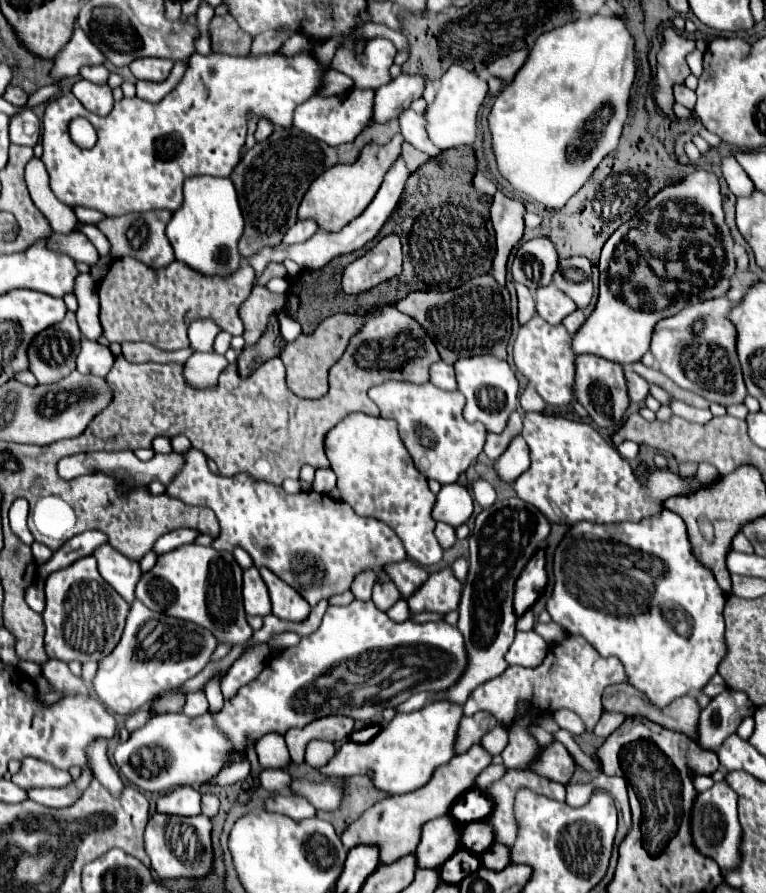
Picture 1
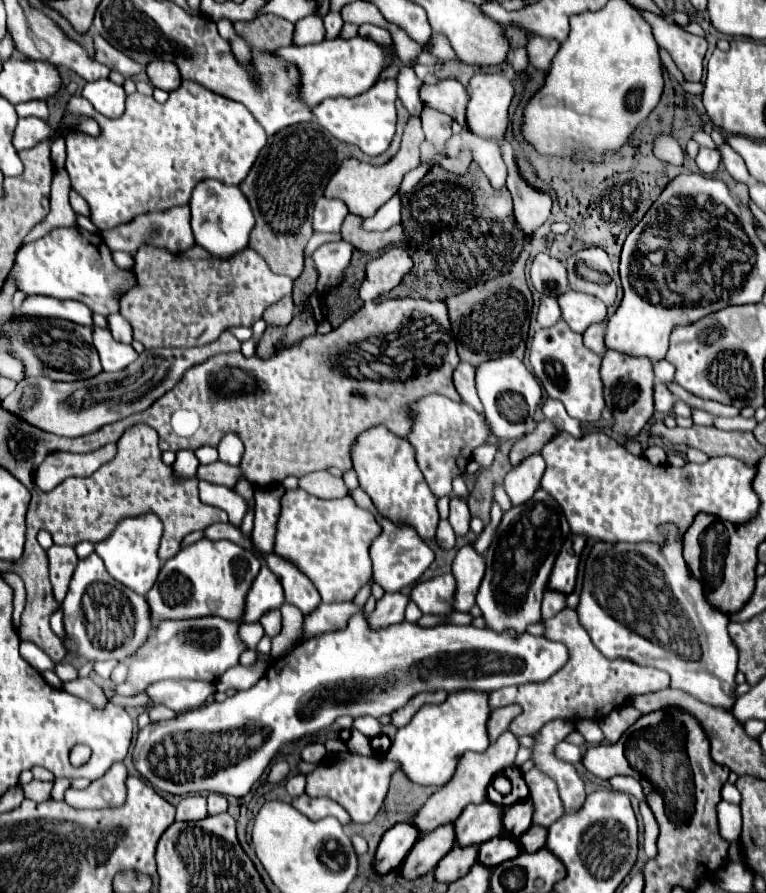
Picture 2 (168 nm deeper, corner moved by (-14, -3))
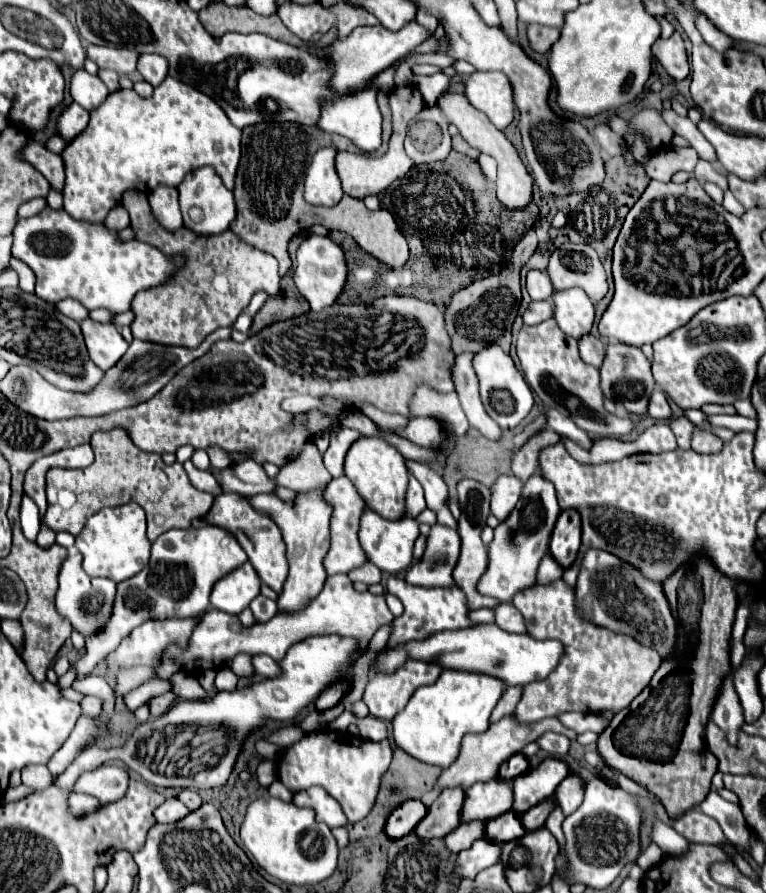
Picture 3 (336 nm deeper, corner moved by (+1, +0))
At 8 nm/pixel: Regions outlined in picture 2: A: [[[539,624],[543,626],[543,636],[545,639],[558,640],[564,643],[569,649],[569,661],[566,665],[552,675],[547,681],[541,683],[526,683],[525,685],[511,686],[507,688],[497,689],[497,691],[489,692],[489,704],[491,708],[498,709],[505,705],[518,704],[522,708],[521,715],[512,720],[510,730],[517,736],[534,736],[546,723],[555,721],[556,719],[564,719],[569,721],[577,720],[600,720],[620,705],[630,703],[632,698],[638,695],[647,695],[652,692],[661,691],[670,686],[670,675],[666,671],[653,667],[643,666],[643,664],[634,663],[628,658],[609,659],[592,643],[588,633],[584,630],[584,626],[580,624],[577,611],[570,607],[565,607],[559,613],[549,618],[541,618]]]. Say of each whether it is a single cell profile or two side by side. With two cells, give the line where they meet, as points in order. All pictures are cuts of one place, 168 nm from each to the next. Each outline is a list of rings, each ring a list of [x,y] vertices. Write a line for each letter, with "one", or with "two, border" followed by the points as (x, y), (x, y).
A: one

